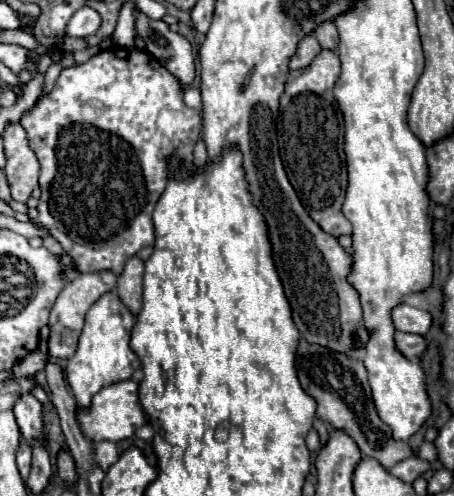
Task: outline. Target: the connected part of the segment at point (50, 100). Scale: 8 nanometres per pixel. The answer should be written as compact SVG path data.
M112 48L112 50L104 50L100 54L96 54L94 58L90 58L86 64L82 66L74 66L74 68L64 68L56 80L54 90L48 96L40 96L40 100L22 116L20 124L26 130L28 136L28 146L32 148L32 152L38 158L40 164L40 202L38 202L38 216L34 220L30 220L34 226L46 230L50 236L54 236L64 254L68 254L78 272L100 272L100 270L110 270L116 276L124 270L124 264L128 258L132 258L140 248L144 246L152 246L154 244L154 224L152 224L152 212L154 212L154 204L160 198L160 194L166 188L168 182L168 164L164 162L164 158L168 154L178 154L180 160L184 160L186 164L186 172L182 176L186 176L190 172L192 166L192 148L194 142L198 140L200 134L200 110L196 108L188 108L182 102L182 94L184 88L182 84L176 80L176 76L172 76L156 58L152 58L148 52L144 50L126 50L126 48Z

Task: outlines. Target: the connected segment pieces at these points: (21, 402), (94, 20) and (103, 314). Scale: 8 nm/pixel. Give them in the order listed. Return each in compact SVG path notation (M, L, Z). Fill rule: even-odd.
M24 394L16 400L14 416L16 416L16 422L20 426L22 436L28 442L46 434L44 418L42 418L42 404L32 394Z
M84 6L74 12L74 16L68 20L64 32L66 32L66 36L86 38L86 36L94 34L98 28L100 28L100 14L94 8Z
M116 290L106 292L86 314L86 324L78 340L78 348L72 358L68 358L64 368L64 378L74 394L80 408L88 408L92 396L114 382L128 380L136 368L140 368L140 358L130 350L130 332L134 326L134 316L124 308Z

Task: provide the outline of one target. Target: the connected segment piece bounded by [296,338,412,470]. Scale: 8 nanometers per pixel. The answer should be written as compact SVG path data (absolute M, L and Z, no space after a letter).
M302 338L296 352L296 372L304 392L310 394L318 404L316 416L334 430L344 430L358 444L364 456L376 458L386 470L390 470L396 462L412 456L408 442L396 442L392 438L392 430L378 418L370 394L370 384L366 380L366 368L360 356L348 356L318 344L308 344Z

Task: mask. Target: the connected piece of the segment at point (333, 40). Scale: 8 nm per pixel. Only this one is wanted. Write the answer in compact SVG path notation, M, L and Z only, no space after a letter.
M328 20L328 24L320 24L320 28L316 28L314 36L322 48L328 48L328 50L338 48L338 32L336 32L336 26L332 20Z

